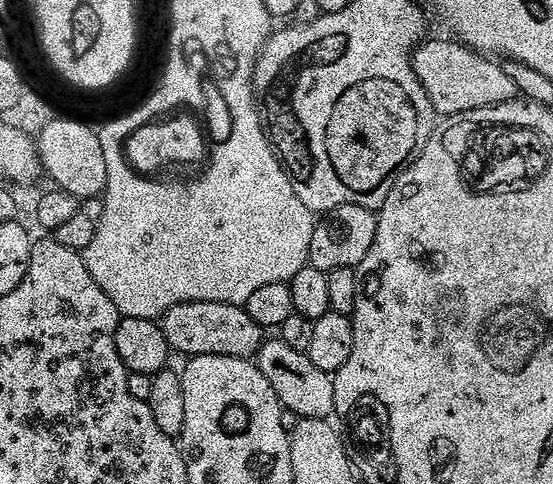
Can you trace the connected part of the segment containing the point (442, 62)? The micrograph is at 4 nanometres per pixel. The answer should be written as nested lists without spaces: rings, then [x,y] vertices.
[[[432,38],[423,41],[415,50],[414,71],[424,92],[428,92],[435,115],[449,120],[464,112],[508,104],[519,97],[516,84],[512,84],[512,79],[493,57],[471,50],[457,40],[441,42],[438,38]]]

